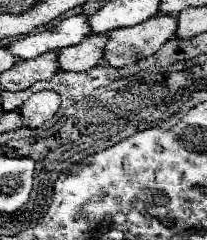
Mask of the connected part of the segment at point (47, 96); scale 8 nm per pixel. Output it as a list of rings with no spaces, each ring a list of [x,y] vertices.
[[[42,90],[32,94],[22,106],[20,114],[24,118],[24,126],[40,128],[46,120],[50,120],[60,108],[60,96],[50,90]]]

